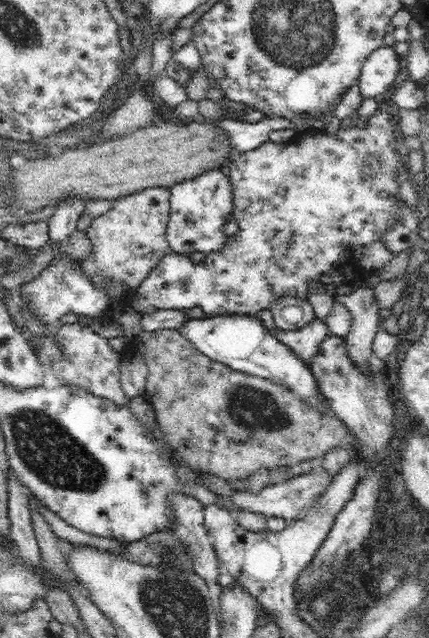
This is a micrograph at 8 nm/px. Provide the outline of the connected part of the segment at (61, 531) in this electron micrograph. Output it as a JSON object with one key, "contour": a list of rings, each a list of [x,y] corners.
{"contour":[[[41,506],[41,514],[45,516],[47,524],[53,528],[55,536],[61,538],[61,542],[69,542],[69,544],[75,544],[75,546],[89,546],[89,548],[95,548],[99,552],[111,552],[115,554],[117,550],[121,550],[121,544],[117,540],[111,540],[111,538],[101,538],[101,536],[95,536],[95,534],[85,534],[73,526],[69,526],[65,520],[61,520],[57,514],[53,514],[49,508]]]}

